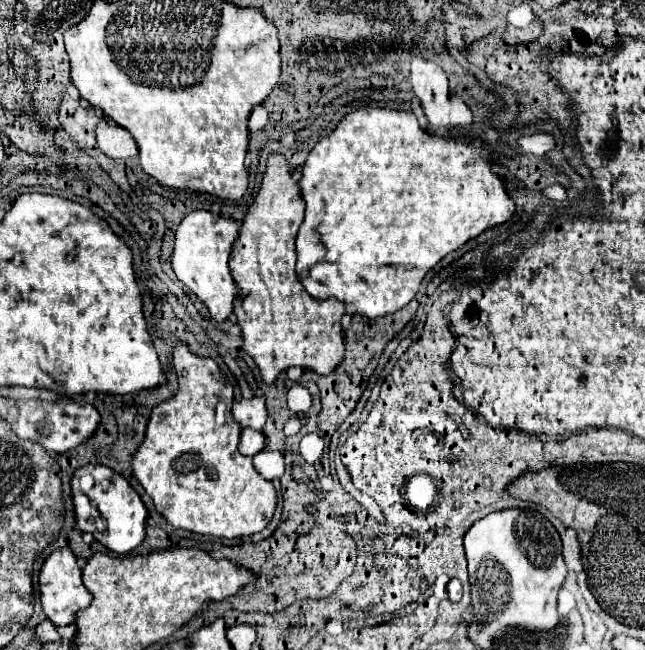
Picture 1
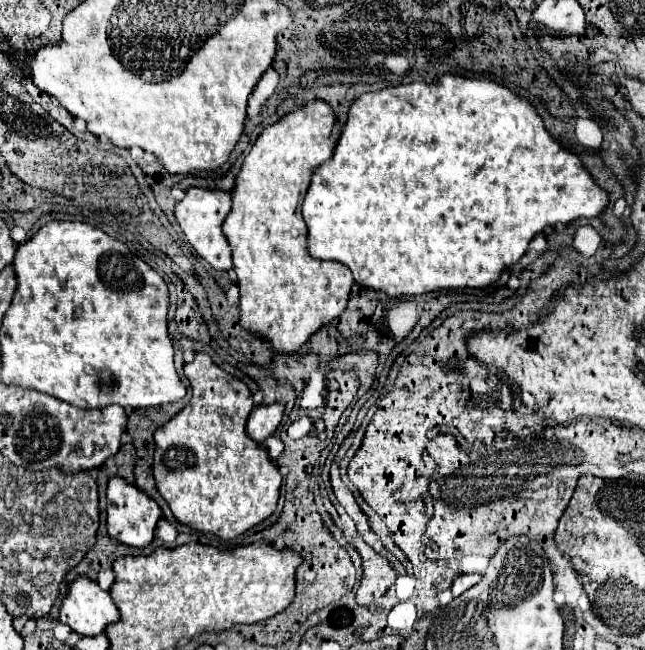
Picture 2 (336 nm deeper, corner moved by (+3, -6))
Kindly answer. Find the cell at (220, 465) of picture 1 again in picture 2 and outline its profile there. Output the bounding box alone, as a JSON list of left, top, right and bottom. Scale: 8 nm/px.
[155,353,281,539]

